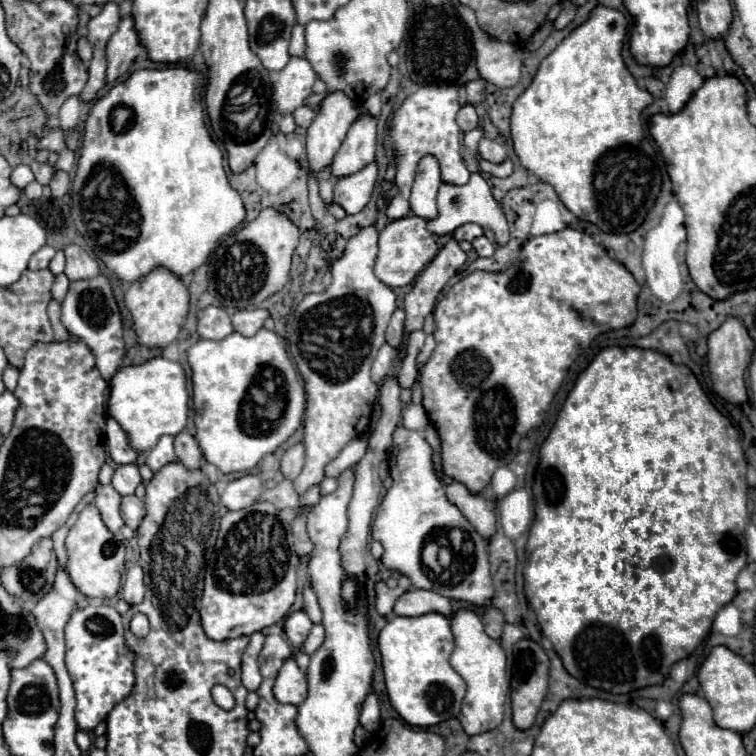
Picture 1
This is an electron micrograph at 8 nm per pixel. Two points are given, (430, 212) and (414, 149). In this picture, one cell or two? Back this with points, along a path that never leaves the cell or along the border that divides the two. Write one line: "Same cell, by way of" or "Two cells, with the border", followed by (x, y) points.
Two cells, with the border (409, 212), (408, 199), (416, 176), (418, 163), (423, 156), (433, 155), (437, 158), (441, 167), (442, 182)

